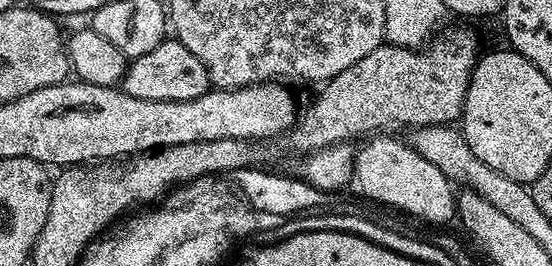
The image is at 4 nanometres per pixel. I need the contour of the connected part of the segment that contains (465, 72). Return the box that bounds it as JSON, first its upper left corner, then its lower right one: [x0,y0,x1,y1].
[282,29,481,153]

